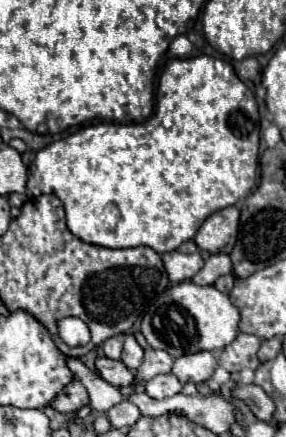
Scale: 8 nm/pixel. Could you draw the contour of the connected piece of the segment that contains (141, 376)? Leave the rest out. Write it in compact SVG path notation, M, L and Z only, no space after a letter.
M146 348L146 356L142 366L136 370L136 378L140 382L148 382L150 378L158 376L158 374L166 374L172 370L172 356L164 350L154 350L154 348Z

